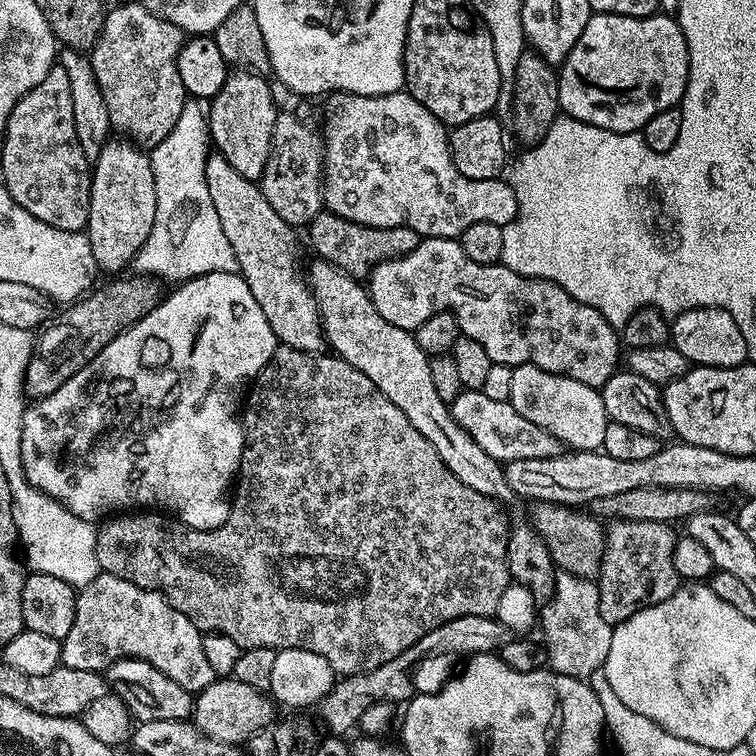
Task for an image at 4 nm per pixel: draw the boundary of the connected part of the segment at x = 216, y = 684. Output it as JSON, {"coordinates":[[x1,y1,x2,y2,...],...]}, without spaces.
{"coordinates":[[221,677,197,693,193,701,192,721,201,733,216,741,241,745,275,721,274,710,275,703,267,693,239,682,236,677]]}

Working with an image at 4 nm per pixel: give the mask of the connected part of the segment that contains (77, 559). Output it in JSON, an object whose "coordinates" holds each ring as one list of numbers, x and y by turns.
{"coordinates":[[20,464,7,468,6,482,10,486,12,495,12,513,18,544,27,567,32,572,62,578,62,582,77,590,93,582,101,573,96,553,95,531,84,532,85,520,78,518,78,514,70,514,66,506,62,506,57,500,35,488,26,478,24,468]]}

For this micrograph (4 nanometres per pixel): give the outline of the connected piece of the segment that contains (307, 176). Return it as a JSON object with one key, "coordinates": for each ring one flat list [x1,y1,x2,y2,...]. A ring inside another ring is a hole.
{"coordinates":[[281,111,274,122,270,154,258,181,270,210,293,226,307,226,322,211,322,136,308,120,296,112]]}

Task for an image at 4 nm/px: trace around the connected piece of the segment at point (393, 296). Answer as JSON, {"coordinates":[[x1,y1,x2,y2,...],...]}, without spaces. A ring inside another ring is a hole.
{"coordinates":[[430,236,421,239,412,250,405,253,404,256,396,256,393,260,383,260,380,264,375,264,367,273,366,287,368,296,374,302,374,306,378,310,378,314,382,314,382,318,386,318,386,322,394,322,394,326,399,328,407,328,414,330,418,326,422,326,422,322,426,322,426,318,430,318,438,310,447,310,454,314,454,318,458,322,461,333,470,338,474,338,474,342,478,342,482,346,482,350,486,350,486,354,490,354,493,364,507,364,515,366,518,364,533,364,542,370,546,370,550,374,558,374,566,378,574,378,578,382,582,382,586,386,597,390,604,387,604,383,618,371,616,358,622,352,622,340,618,335,617,329,613,328,610,322,606,322,604,318,596,310,590,306,586,306,582,302,578,302,574,298,570,298,570,294,566,294,566,290,562,290,560,286,550,282,549,280,535,280,529,276,518,274,514,270,510,270,502,263,479,264,470,258,466,258,466,254,462,250,459,239,449,238,446,236]]}

